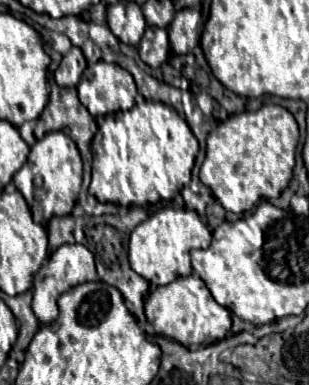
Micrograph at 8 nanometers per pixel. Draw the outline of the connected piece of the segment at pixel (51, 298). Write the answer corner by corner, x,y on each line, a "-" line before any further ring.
64,244
60,246
40,268
40,272
34,276
34,300
32,300
32,310
38,318
40,324
50,324
58,316
58,296
66,292
68,288
96,280
96,266
94,266
94,256
92,252
82,246
82,244

